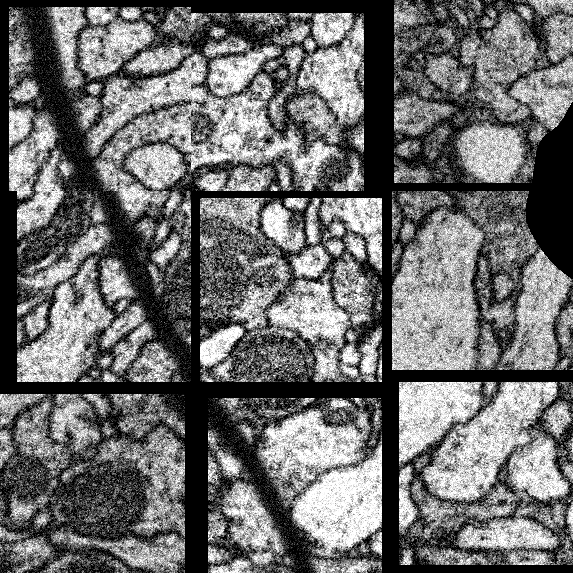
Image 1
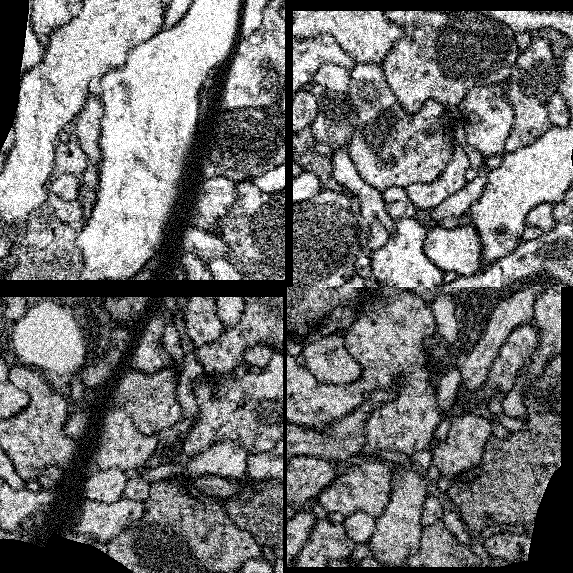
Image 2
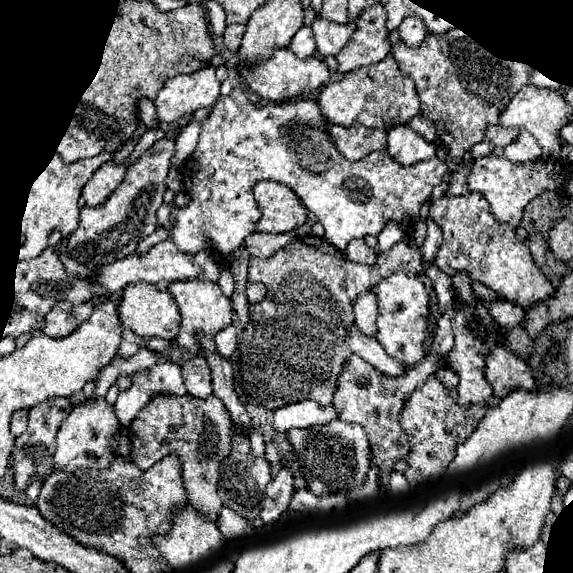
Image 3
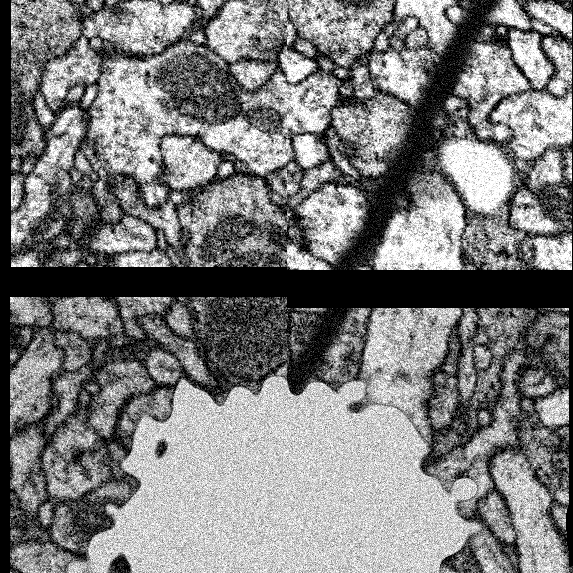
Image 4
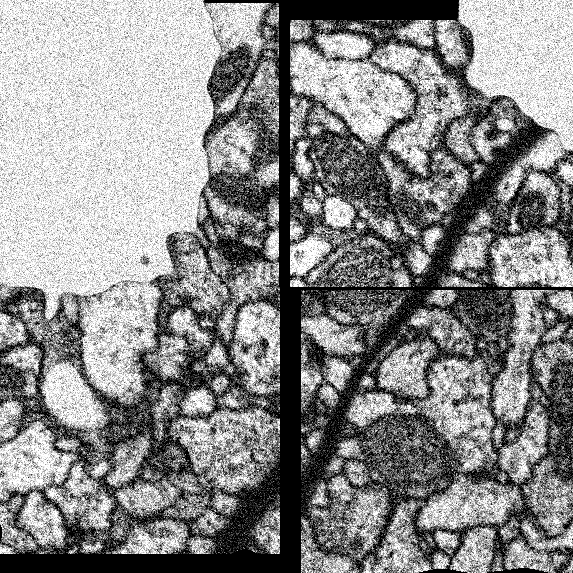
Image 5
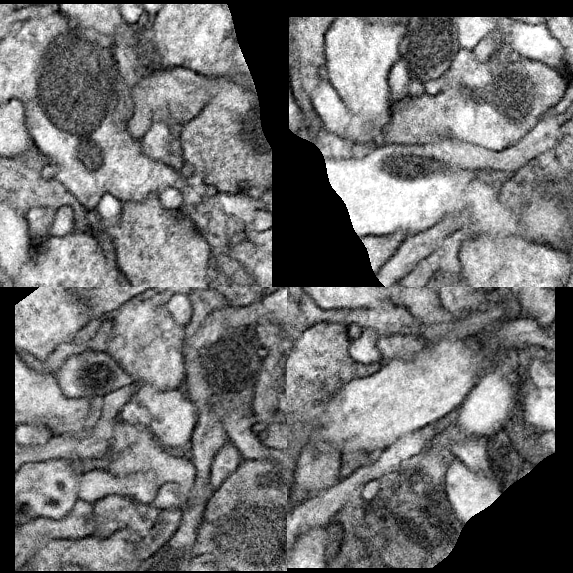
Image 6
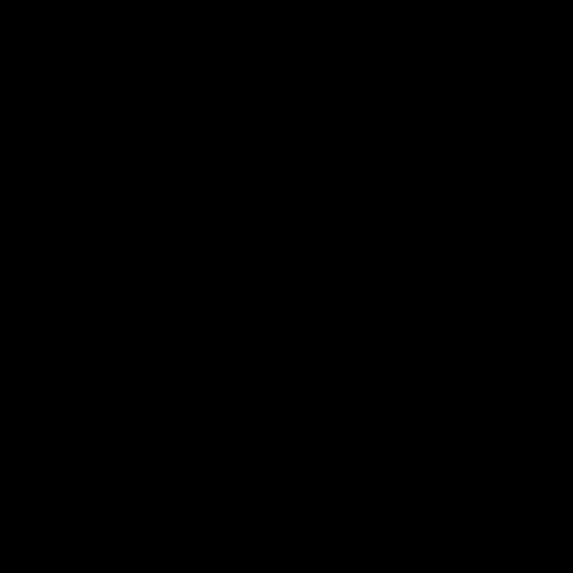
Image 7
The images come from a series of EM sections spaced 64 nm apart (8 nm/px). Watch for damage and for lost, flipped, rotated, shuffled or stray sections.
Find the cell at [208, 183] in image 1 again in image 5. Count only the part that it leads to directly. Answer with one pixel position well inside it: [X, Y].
[331, 398]

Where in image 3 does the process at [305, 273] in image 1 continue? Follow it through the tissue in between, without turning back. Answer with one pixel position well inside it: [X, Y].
[362, 345]

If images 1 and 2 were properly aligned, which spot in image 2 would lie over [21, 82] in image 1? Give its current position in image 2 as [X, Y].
[512, 448]

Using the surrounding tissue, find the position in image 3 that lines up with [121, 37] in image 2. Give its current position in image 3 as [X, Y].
[428, 555]

